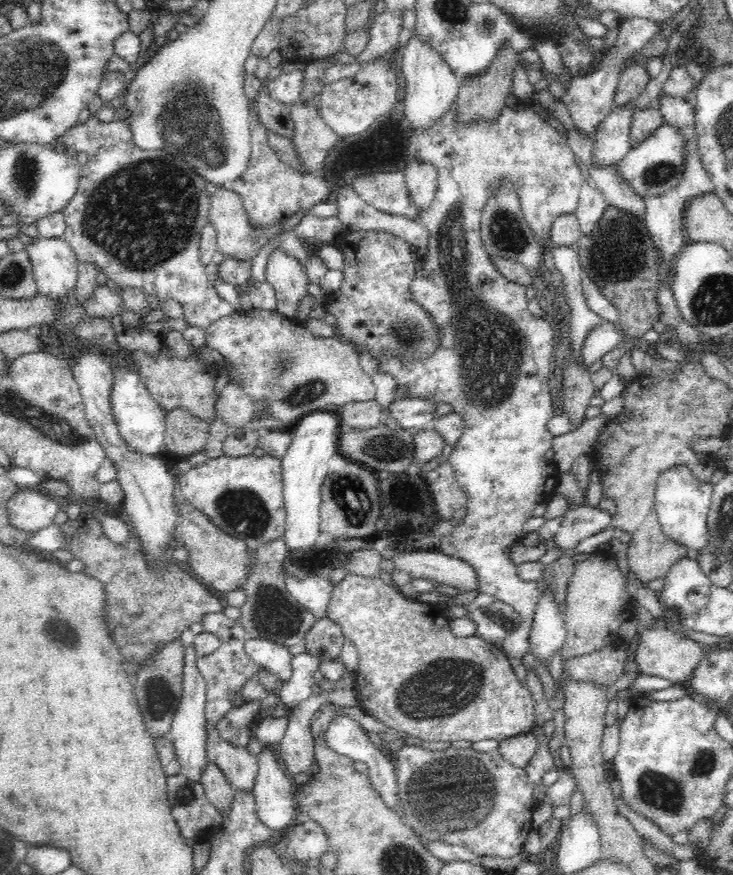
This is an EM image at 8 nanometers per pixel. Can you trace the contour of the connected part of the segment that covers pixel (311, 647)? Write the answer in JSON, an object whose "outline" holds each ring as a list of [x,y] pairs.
{"outline":[[[326,616],[318,619],[305,634],[305,652],[317,654],[321,662],[338,658],[342,654],[344,639],[341,626]]]}

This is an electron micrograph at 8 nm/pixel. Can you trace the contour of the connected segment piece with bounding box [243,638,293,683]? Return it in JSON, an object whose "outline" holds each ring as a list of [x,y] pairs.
{"outline":[[[250,638],[243,647],[259,667],[275,674],[280,683],[286,682],[291,677],[293,655],[288,651],[288,647],[271,640]]]}

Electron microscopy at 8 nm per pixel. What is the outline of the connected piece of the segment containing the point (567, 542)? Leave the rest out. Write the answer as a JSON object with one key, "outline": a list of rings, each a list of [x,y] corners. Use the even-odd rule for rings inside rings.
{"outline":[[[568,502],[569,509],[561,517],[560,528],[553,536],[556,548],[574,548],[581,540],[592,534],[605,530],[606,526],[610,526],[612,517],[608,511],[599,509],[598,507],[592,507],[587,504],[578,504],[578,506],[572,506]]]}

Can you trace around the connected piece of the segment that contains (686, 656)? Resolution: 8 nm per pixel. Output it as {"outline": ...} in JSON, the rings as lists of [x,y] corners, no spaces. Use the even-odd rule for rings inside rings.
{"outline":[[[658,620],[653,621],[653,627],[649,629],[640,626],[636,636],[639,637],[639,642],[632,651],[635,653],[640,673],[667,678],[674,685],[688,681],[705,655],[705,645],[688,638],[684,633],[670,631]]]}

